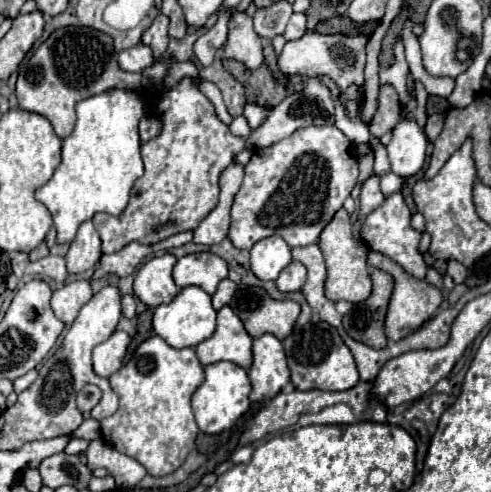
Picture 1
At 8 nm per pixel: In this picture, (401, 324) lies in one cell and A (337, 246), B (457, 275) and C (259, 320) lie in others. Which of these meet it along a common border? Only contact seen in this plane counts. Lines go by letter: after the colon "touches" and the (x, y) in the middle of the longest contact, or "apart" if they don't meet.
A: touches (366, 259)
B: apart
C: apart

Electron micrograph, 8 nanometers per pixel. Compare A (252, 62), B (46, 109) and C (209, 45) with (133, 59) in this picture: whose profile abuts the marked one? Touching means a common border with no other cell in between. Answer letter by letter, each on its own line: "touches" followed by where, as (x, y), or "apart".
A: apart
B: touches (125, 69)
C: apart

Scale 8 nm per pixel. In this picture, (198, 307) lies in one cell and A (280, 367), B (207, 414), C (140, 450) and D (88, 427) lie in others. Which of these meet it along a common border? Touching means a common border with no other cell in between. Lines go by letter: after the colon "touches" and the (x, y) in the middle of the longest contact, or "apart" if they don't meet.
A: apart
B: apart
C: touches (169, 344)
D: apart

